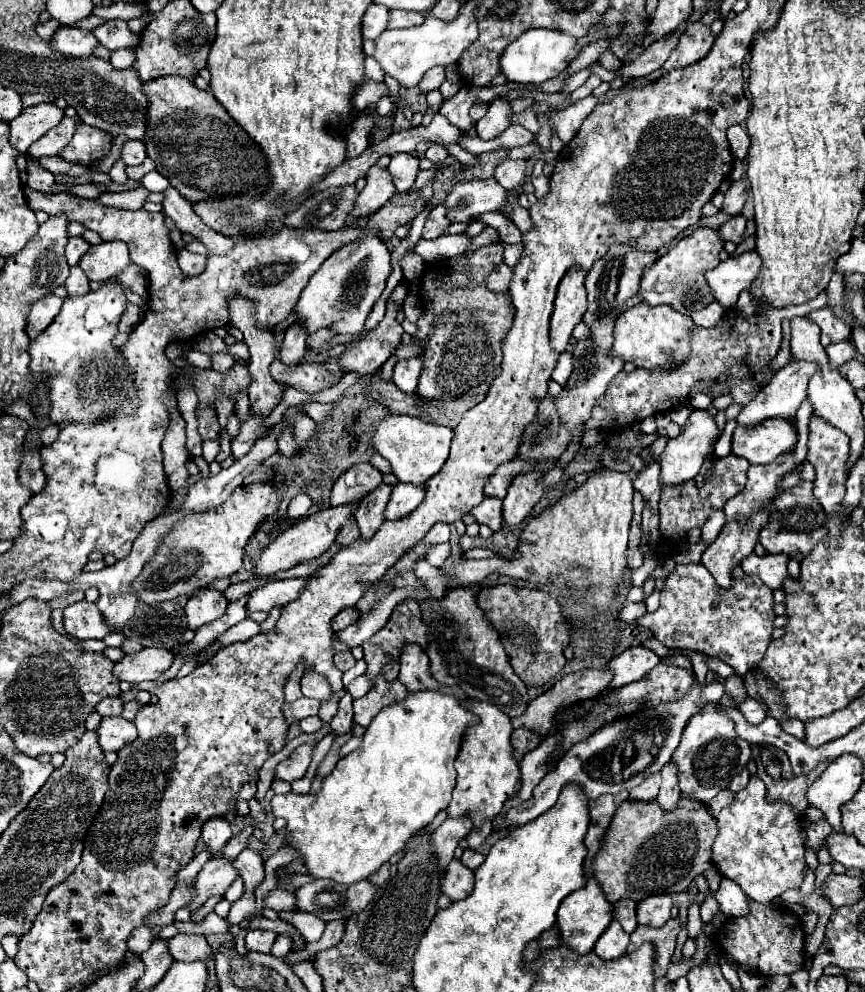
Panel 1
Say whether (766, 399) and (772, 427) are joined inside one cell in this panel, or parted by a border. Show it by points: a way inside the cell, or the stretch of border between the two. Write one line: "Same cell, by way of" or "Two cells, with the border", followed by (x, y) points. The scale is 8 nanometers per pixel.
Two cells, with the border (738, 424), (742, 424), (746, 427), (753, 427), (756, 426), (756, 423), (761, 423), (763, 422), (763, 420), (767, 420), (767, 418), (788, 419)

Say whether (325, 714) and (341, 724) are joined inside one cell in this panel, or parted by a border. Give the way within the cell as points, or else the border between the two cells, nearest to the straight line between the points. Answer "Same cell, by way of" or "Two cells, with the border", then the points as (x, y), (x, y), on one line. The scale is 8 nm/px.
Two cells, with the border (329, 723), (337, 715), (339, 700), (341, 700), (341, 698), (343, 698), (343, 696), (345, 696), (345, 694), (347, 693)

